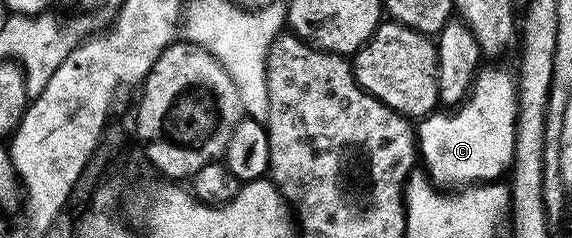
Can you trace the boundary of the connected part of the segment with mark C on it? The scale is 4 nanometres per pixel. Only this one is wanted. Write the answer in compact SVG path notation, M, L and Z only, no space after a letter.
M488 66L475 74L474 87L461 106L449 112L427 114L417 123L416 150L421 165L422 162L426 165L425 173L439 187L470 188L475 184L489 184L501 179L513 163L519 86L513 73Z

